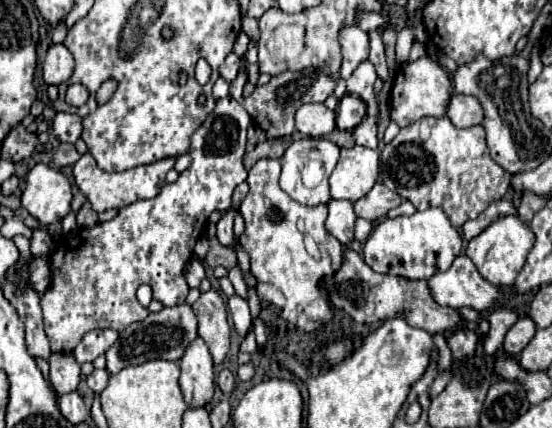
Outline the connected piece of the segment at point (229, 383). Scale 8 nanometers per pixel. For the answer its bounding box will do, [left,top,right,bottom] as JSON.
[217,370,235,394]

